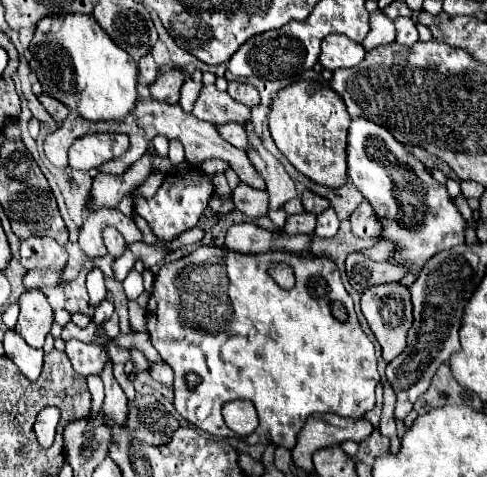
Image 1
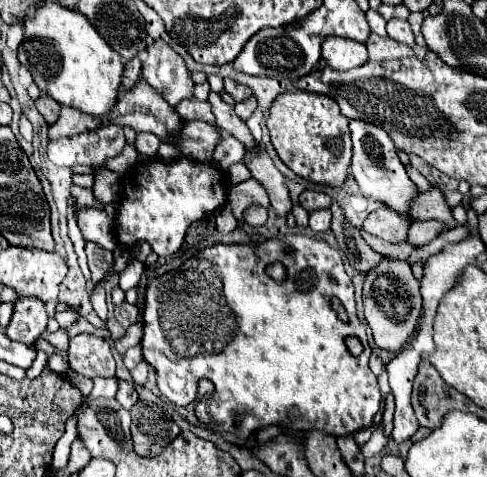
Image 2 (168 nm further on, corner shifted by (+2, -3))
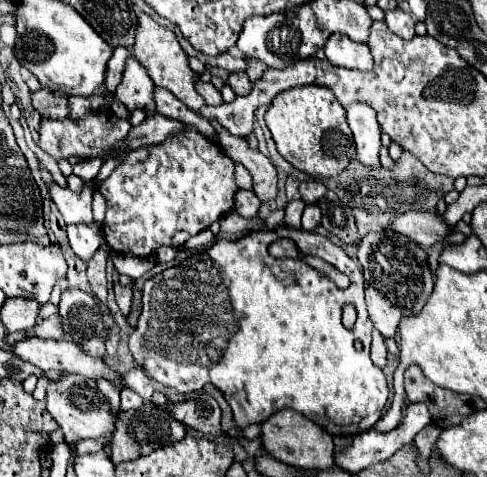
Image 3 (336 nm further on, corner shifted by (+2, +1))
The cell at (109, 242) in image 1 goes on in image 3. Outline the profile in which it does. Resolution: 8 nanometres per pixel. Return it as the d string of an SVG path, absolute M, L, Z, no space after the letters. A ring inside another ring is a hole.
M53 182L49 186L49 192L51 192L51 198L53 198L55 206L59 208L65 224L79 224L79 222L91 224L93 222L93 216L91 216L93 192L89 186L83 186L79 192L73 192L73 190L63 188L57 182Z

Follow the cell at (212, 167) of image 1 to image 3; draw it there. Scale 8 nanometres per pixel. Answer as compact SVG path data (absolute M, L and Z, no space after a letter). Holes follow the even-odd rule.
M239 190L235 194L234 210L239 216L251 218L251 216L255 216L259 212L259 206L261 206L261 202L253 191Z

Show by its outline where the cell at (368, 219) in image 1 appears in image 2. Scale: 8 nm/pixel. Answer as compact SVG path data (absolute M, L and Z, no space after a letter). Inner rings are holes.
M383 206L367 216L361 230L365 234L371 234L371 236L387 240L387 242L405 242L409 224L403 222L393 210Z

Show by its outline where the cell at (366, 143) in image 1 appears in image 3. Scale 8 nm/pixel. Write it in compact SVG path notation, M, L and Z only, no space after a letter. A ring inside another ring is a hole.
M355 102L345 110L347 110L349 128L353 130L355 144L357 144L357 160L369 168L379 166L381 128L375 110L361 102Z

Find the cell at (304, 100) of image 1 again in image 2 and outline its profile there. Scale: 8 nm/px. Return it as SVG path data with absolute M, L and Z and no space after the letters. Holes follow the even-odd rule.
M285 92L269 108L267 116L267 128L271 134L271 142L279 154L279 158L285 162L287 168L291 168L295 174L299 174L305 180L311 180L315 184L323 186L341 186L347 178L349 164L351 164L351 134L349 134L349 120L341 114L339 106L333 102L333 98L325 94L313 94L313 92Z

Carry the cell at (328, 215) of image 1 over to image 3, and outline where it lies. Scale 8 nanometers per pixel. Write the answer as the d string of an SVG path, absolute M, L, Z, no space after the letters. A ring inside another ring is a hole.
M315 204L305 206L301 222L303 222L303 230L313 232L313 230L315 230L315 228L321 224L321 210L319 210L319 206L315 206Z

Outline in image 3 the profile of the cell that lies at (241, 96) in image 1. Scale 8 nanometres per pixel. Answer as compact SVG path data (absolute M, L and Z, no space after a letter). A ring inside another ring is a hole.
M233 72L229 76L229 86L233 88L233 92L237 96L247 96L251 92L251 82L249 82L249 78L247 78L245 72Z

